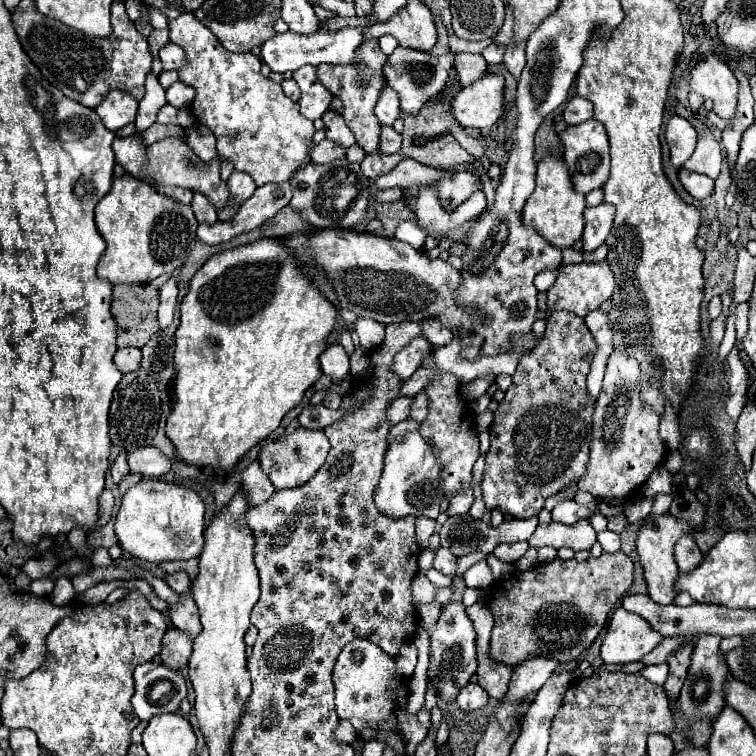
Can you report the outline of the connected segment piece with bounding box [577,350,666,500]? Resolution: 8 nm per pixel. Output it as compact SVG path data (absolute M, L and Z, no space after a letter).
M614 350L604 376L602 392L594 408L594 426L590 458L585 475L578 482L578 491L589 492L596 500L628 498L642 488L648 476L664 460L666 448L658 436L660 418L640 404L640 368L626 352Z

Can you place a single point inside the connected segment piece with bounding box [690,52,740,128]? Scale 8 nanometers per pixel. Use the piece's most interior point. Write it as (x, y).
(712, 79)

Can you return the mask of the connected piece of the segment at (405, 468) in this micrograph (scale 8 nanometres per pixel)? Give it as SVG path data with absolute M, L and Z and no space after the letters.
M404 420L392 426L388 434L388 452L384 456L384 468L380 482L374 492L376 508L394 520L406 516L438 516L438 506L442 502L440 492L440 466L432 452L432 446L418 434L418 422Z

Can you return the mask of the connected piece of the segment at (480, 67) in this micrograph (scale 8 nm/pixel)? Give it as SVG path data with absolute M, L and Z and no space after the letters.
M456 54L454 58L454 68L458 72L458 78L460 82L466 86L466 84L472 84L476 82L480 76L486 74L486 60L482 58L482 54Z

